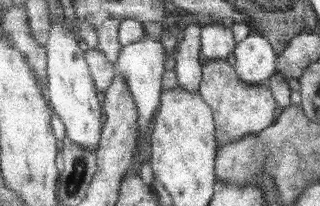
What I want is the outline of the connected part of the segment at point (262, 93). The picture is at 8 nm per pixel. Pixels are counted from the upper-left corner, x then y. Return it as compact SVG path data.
M208 60L204 65L200 95L214 111L216 139L220 145L236 142L247 134L259 133L276 121L278 104L268 84L247 83L236 73L236 67L226 60Z

